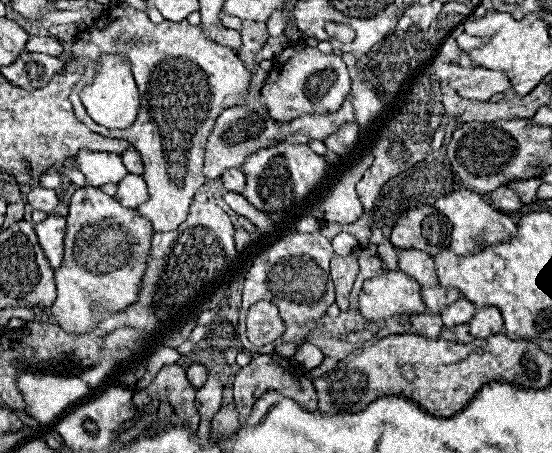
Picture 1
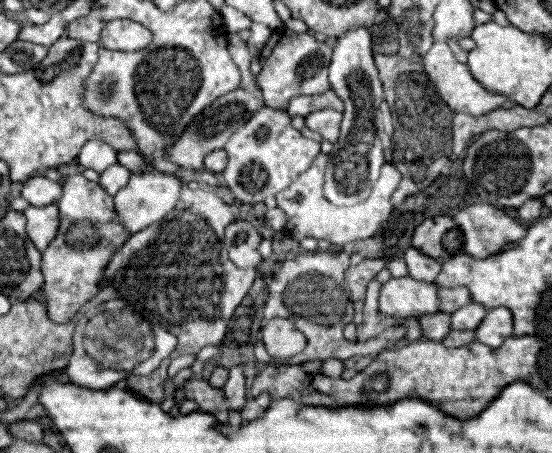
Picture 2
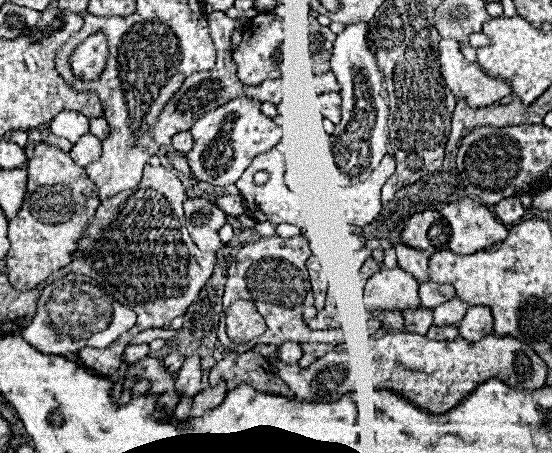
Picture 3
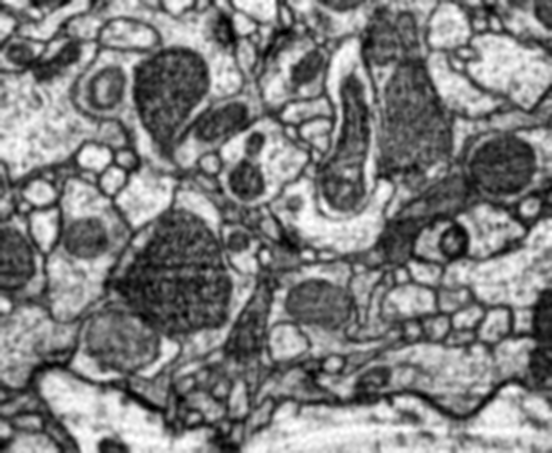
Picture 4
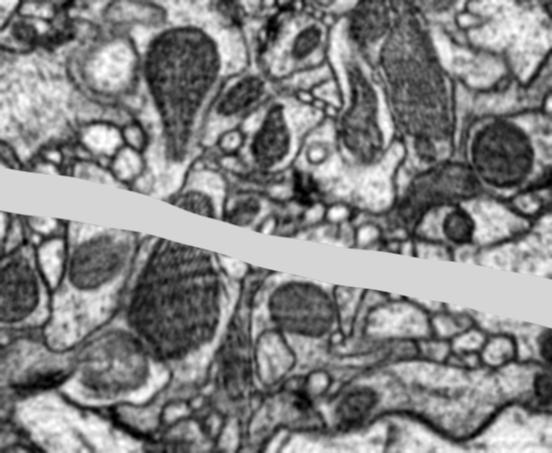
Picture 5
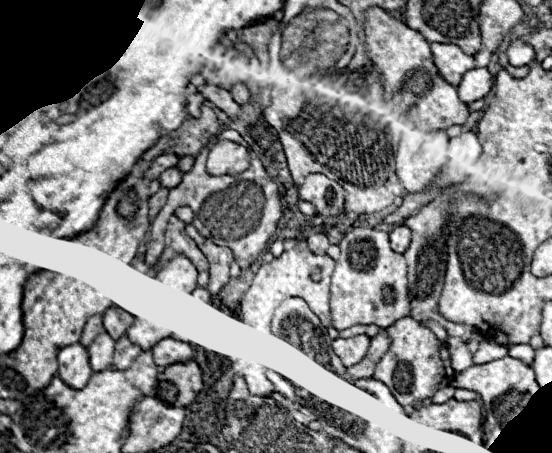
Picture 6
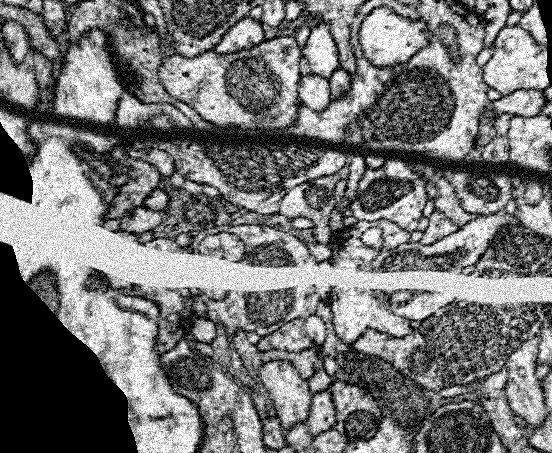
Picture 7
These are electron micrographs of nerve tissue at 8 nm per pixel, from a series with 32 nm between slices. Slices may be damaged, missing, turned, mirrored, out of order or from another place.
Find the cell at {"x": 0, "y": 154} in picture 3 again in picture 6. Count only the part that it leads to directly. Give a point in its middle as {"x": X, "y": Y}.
{"x": 474, "y": 84}

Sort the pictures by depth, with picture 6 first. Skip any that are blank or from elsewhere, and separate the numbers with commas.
6, 2, 4, 3, 5, 7, 1

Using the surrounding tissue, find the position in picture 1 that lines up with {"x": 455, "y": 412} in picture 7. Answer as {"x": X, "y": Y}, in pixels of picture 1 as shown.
{"x": 459, "y": 144}

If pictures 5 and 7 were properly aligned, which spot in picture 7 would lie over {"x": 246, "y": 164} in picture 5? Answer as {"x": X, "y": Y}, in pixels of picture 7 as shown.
{"x": 357, "y": 182}

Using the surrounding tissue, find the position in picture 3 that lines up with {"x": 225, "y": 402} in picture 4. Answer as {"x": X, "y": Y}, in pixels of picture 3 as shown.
{"x": 177, "y": 371}

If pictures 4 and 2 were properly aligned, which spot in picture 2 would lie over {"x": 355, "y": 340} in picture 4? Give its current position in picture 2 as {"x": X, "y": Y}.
{"x": 352, "y": 341}

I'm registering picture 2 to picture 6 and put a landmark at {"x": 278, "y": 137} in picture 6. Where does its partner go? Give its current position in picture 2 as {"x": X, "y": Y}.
{"x": 231, "y": 315}

